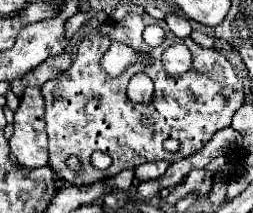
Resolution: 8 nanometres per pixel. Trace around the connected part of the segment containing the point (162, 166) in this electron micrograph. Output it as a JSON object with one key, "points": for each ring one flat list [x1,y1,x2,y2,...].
{"points":[[156,161,156,163,144,163,140,167,136,167,136,177,140,181,148,181,148,179,158,179,166,173,168,169,168,161]]}

